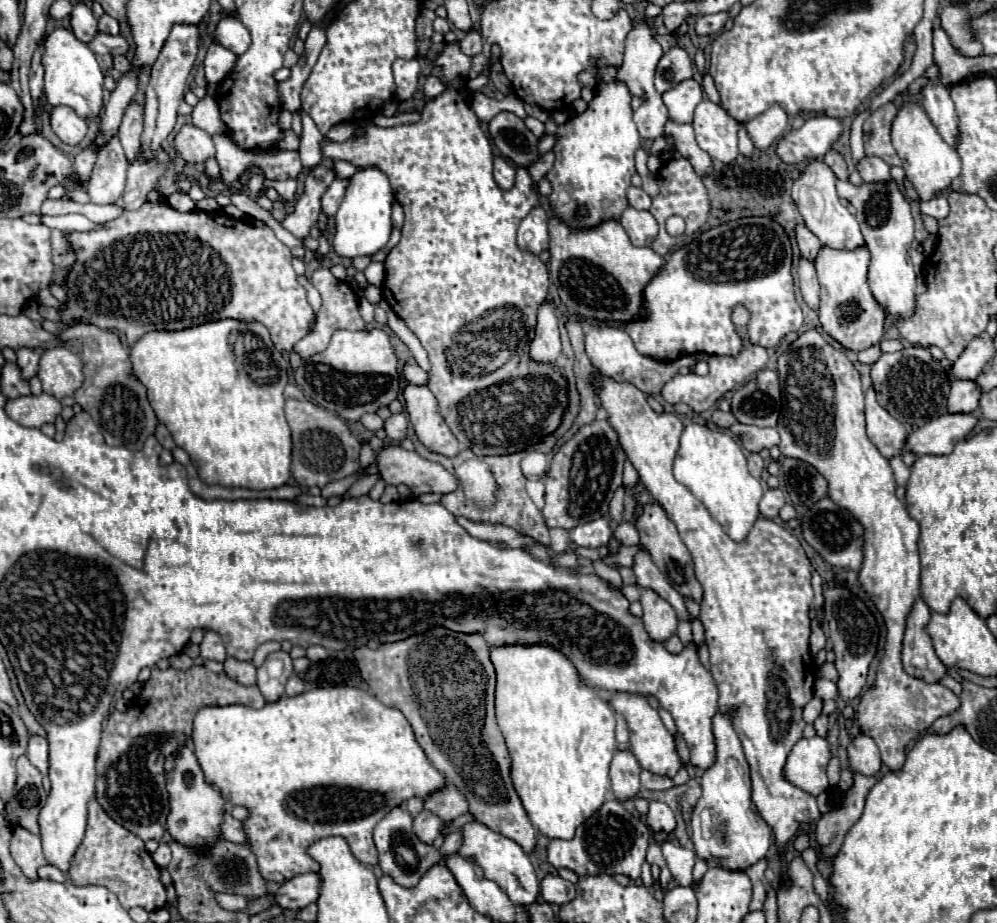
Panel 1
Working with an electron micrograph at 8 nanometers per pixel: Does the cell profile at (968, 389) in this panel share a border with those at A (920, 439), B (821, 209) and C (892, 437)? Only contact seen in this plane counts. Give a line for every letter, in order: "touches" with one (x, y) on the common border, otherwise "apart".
A: touches (963, 412)
B: apart
C: apart

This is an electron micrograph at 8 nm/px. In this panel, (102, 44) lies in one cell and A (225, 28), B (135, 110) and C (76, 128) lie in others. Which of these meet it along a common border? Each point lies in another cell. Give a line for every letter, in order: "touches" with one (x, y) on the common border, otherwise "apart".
A: apart
B: apart
C: apart

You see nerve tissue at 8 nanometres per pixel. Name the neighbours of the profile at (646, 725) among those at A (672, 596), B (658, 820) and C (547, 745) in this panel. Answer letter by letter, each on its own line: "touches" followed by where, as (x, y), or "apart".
A: apart
B: apart
C: touches (609, 705)

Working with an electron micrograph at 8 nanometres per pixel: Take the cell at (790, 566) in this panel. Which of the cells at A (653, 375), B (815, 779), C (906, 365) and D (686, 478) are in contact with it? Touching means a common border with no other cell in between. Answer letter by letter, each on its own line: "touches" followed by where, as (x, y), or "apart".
A: touches (626, 381)
B: touches (789, 781)
C: apart
D: touches (701, 501)

